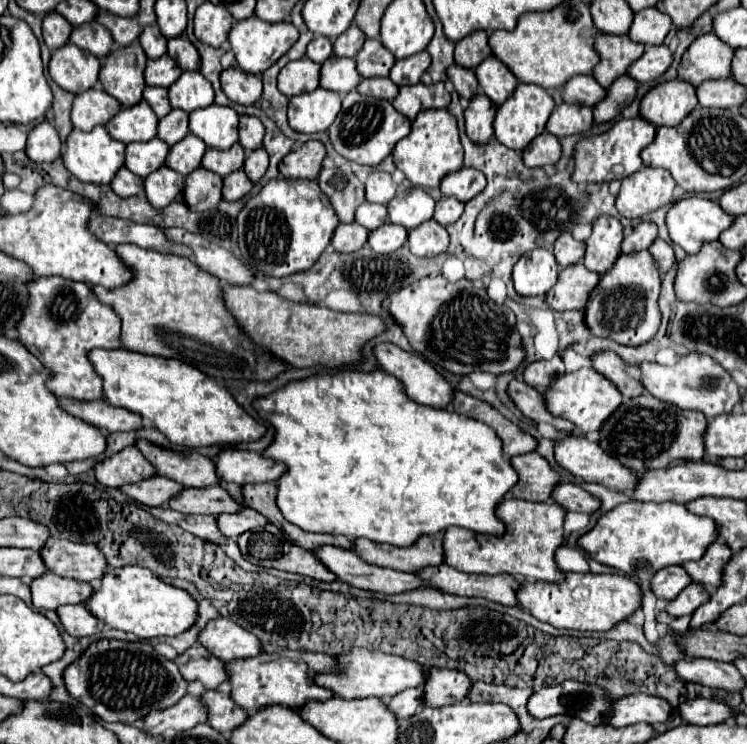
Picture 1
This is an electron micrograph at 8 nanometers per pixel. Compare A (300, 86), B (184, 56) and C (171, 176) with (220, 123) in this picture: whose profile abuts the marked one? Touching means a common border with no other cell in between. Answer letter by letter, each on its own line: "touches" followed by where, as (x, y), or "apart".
A: apart
B: apart
C: apart

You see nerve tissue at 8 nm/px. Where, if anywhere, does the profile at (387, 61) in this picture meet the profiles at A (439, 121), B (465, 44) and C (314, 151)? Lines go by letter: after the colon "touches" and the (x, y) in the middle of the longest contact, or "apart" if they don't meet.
A: apart
B: apart
C: apart

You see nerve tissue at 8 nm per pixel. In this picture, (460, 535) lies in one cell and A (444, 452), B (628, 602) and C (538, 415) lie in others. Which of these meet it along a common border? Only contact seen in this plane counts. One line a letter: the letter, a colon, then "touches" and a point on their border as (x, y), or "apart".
A: touches (485, 533)
B: touches (545, 581)
C: apart

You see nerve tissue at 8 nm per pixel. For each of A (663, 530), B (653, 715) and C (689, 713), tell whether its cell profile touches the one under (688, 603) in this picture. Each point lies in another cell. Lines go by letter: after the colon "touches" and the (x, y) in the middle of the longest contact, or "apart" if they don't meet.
A: apart
B: apart
C: apart

